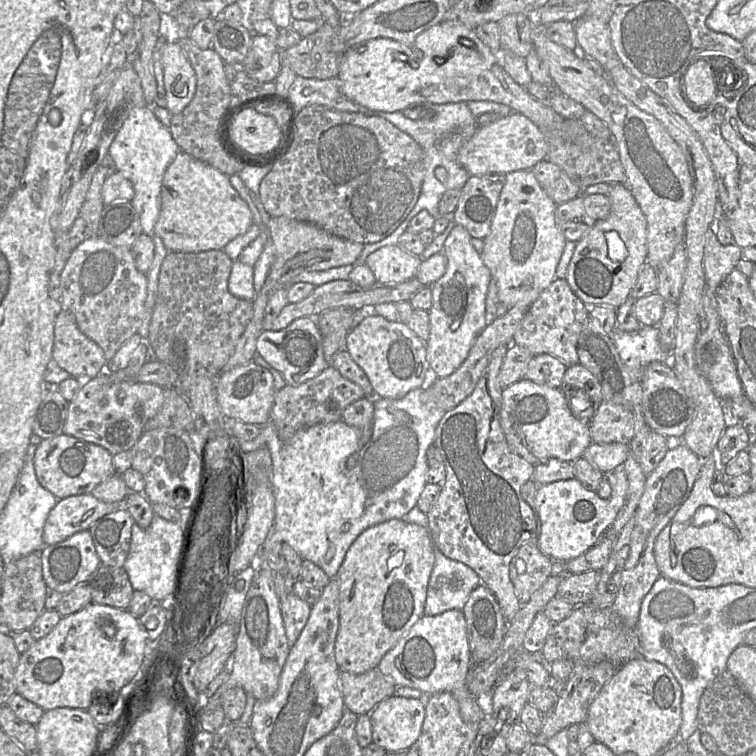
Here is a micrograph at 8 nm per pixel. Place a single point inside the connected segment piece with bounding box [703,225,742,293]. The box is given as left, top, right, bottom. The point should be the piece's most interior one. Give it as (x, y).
(719, 260)

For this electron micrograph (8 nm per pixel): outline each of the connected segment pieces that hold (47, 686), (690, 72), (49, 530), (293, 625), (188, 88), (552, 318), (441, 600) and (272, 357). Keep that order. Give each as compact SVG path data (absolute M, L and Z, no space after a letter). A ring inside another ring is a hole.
M90 603L80 611L62 617L45 637L24 653L15 672L16 691L44 711L56 708L88 710L95 702L113 697L138 673L150 647L139 618L129 610Z
M698 58L687 68L682 88L685 98L693 106L712 106L716 95L715 77L707 59Z
M91 493L58 499L44 523L43 544L57 544L77 532L88 530L96 520L120 508L126 508L125 499L106 503L96 499Z
M290 592L281 596L280 608L287 641L292 647L306 625L312 606Z
M167 43L162 53L167 110L180 113L196 92L195 72L178 43Z
M556 279L530 305L512 344L528 349L533 355L550 354L561 360L568 368L579 363L577 342L589 318L589 307L572 291L566 279Z
M434 549L435 561L428 581L424 615L435 616L447 610L463 610L470 593L483 584L469 566Z
M303 317L279 331L263 330L256 352L283 376L286 385L297 386L318 376L329 364L324 358L322 336L315 318Z

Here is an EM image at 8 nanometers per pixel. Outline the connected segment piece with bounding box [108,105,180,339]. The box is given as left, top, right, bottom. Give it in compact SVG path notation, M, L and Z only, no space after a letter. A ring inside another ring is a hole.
M148 105L135 107L130 112L108 150L108 155L114 160L117 171L133 185L135 196L131 200L131 204L138 213L142 233L150 236L155 245L153 262L146 272L147 298L144 304L143 322L137 331L143 339L147 339L149 334L150 321L158 290L160 267L169 253L161 238L154 231L160 213L162 180L167 167L175 159L179 151L180 148L174 141L170 129L156 118L153 109Z

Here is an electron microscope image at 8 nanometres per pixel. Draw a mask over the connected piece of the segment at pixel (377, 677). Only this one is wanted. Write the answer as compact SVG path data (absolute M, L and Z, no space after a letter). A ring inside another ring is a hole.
M378 668L362 674L341 670L339 685L346 710L357 716L370 714L377 704L392 696L397 688Z

